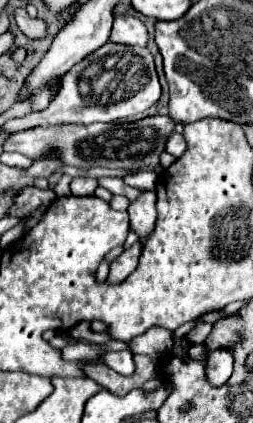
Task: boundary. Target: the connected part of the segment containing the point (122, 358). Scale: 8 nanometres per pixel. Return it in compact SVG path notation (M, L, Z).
M118 351L118 353L104 353L100 359L104 365L114 369L120 375L132 375L134 373L134 359L130 351Z

